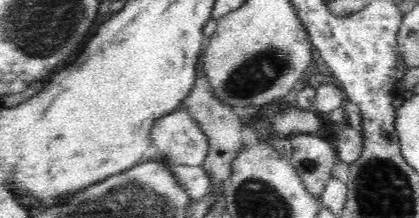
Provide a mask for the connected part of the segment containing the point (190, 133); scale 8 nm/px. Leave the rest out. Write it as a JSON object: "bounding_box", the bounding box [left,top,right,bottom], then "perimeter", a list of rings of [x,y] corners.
{"bounding_box":[151,106,210,166],"perimeter":[[[182,106],[158,118],[152,127],[151,139],[160,156],[178,165],[200,166],[210,150],[206,133]]]}

